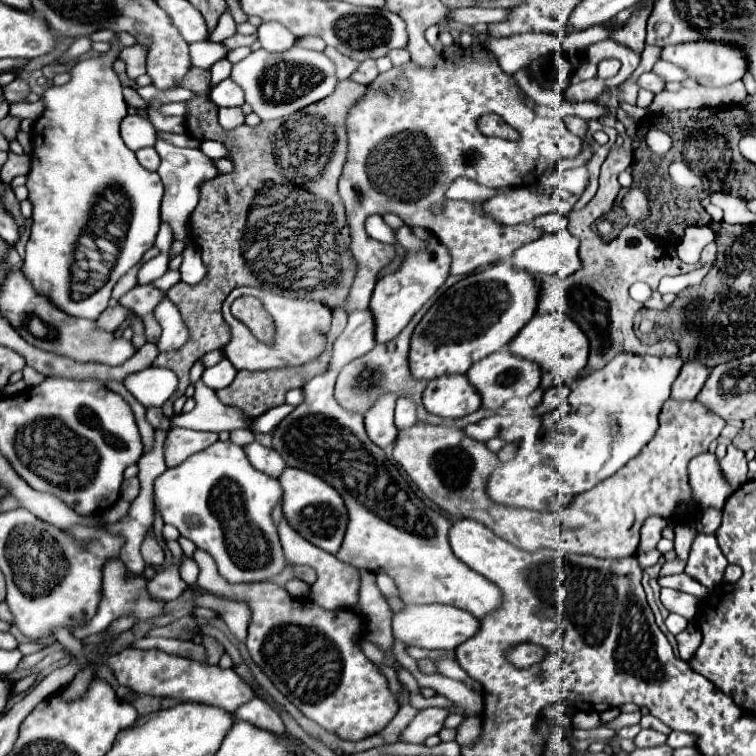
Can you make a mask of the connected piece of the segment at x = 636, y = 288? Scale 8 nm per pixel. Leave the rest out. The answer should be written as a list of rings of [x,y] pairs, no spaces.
[[[645,283],[633,284],[629,289],[629,295],[639,303],[646,302],[652,294],[652,290]]]

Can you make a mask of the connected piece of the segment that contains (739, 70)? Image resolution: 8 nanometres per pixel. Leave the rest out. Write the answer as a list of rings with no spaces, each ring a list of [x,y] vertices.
[[[675,44],[661,48],[661,60],[667,60],[681,70],[687,72],[689,80],[695,80],[701,86],[725,86],[737,78],[745,76],[745,60],[741,60],[741,52],[733,52],[733,48],[721,48],[721,44]]]

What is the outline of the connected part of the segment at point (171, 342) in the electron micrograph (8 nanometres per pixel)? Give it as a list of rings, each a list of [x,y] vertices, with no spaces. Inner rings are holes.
[[[163,296],[161,302],[157,304],[155,318],[163,328],[163,334],[161,334],[159,344],[157,344],[159,350],[165,352],[179,349],[179,346],[187,340],[187,332],[185,332],[187,328],[179,316],[179,310],[175,308],[175,304],[167,296]]]

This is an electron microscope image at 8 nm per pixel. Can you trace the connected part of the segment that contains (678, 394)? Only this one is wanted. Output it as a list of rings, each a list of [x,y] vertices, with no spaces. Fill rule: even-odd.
[[[685,362],[677,380],[671,386],[671,398],[673,400],[693,400],[697,392],[703,388],[707,376],[709,376],[709,370],[703,364]]]

